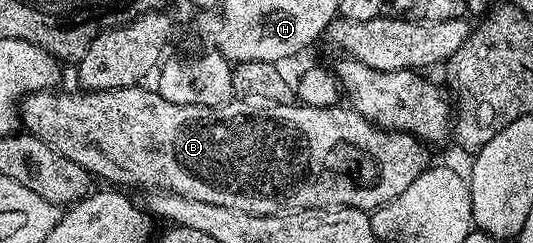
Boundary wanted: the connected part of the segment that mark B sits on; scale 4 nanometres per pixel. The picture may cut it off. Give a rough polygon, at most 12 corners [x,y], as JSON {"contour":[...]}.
{"contour":[[34,91],[108,184],[250,215],[370,213],[432,162],[347,105]]}

